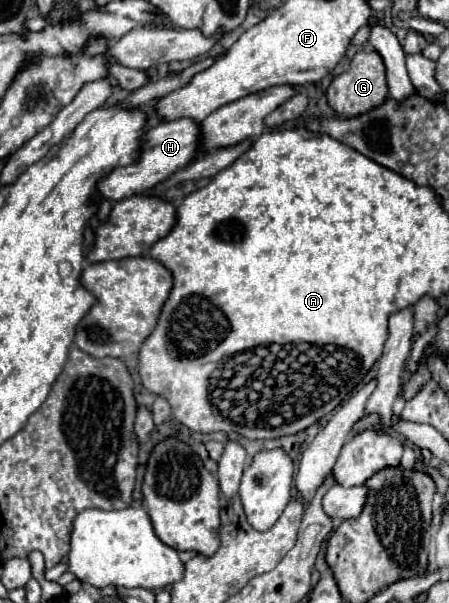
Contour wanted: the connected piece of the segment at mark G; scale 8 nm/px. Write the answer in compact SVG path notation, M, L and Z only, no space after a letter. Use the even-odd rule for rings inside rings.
M358 51L352 61L350 69L346 73L340 73L330 83L326 97L328 105L340 115L340 117L356 117L360 113L366 113L368 109L374 109L376 105L382 105L388 95L386 85L386 73L384 73L384 61L376 51Z

